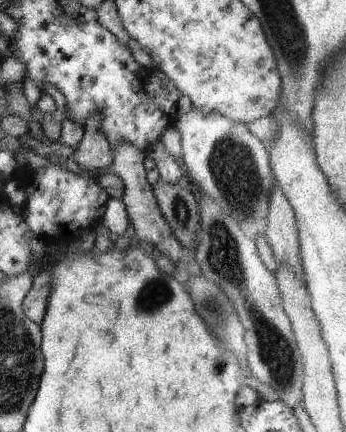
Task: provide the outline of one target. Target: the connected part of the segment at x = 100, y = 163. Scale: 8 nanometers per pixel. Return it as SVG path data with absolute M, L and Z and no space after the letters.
M98 112L90 116L90 122L86 124L82 140L77 144L72 157L78 166L83 167L85 171L92 175L103 173L112 166L113 152L110 150L110 144L102 136L102 119Z

